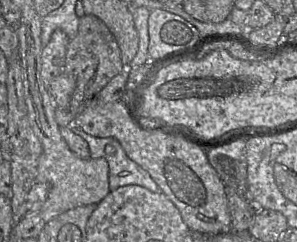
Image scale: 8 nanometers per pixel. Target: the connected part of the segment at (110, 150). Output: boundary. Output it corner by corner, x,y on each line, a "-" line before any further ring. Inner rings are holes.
72,125
71,128
87,142
91,158
103,158
108,162
110,191
122,186
139,185
152,192
162,192
150,174
126,155
115,138
94,137
77,126

